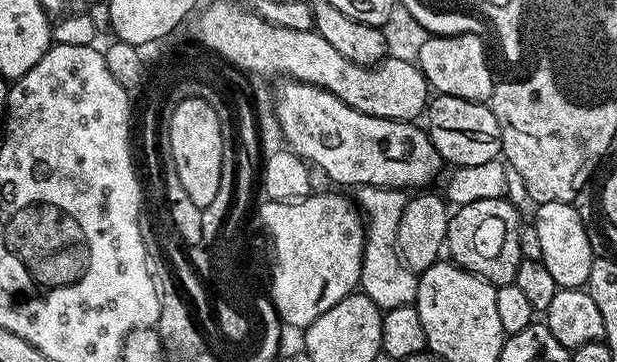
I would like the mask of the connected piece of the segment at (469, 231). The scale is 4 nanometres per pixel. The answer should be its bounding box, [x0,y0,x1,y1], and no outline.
[445,197,524,288]

